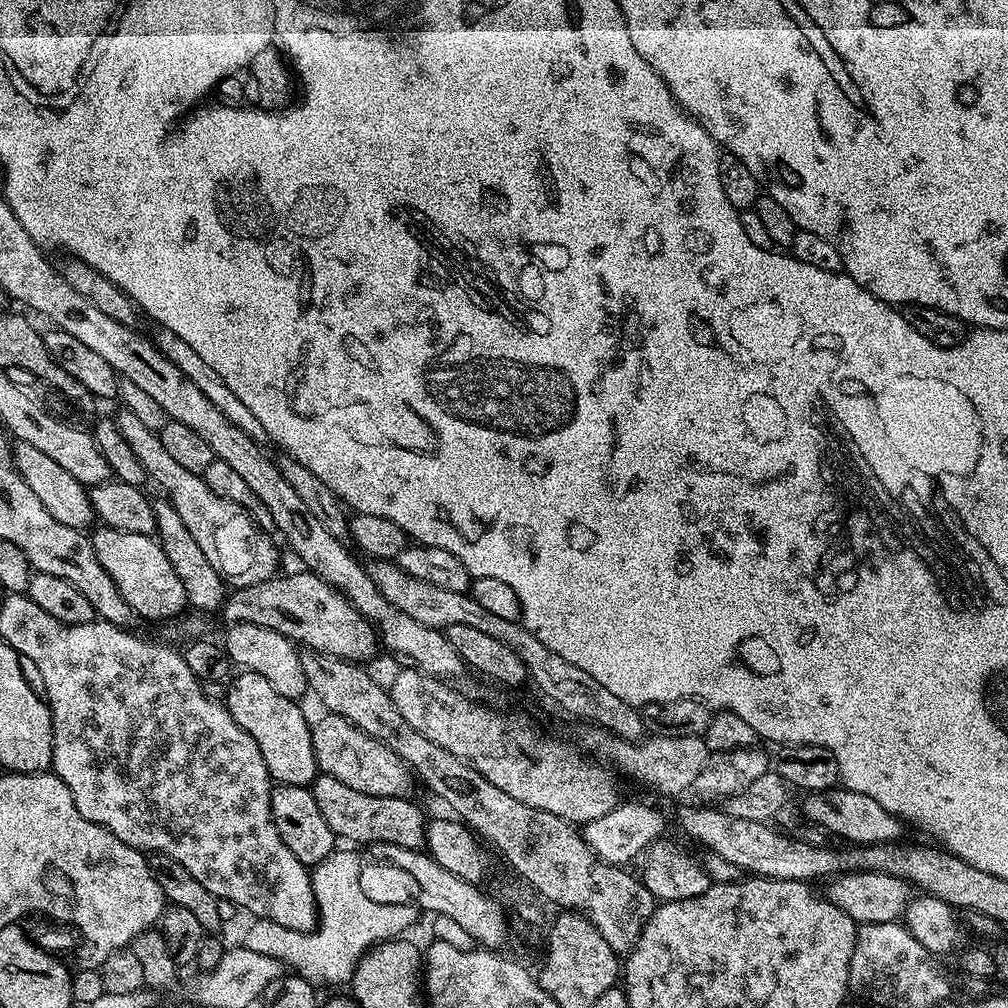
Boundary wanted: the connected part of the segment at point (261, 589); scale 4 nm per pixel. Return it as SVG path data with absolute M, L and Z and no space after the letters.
M299 571L289 576L277 574L266 582L229 591L222 604L222 616L228 619L229 625L265 624L301 645L304 643L305 649L317 654L329 652L332 658L344 662L365 662L375 654L376 648L378 652L376 629L361 616L344 594L313 572Z

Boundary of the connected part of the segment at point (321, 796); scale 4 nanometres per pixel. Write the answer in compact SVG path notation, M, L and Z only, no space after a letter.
M320 774L310 785L314 802L326 818L326 826L341 841L353 840L356 844L371 846L376 843L396 843L398 846L419 849L426 840L426 815L411 799L403 796L375 796L350 790L338 778Z

